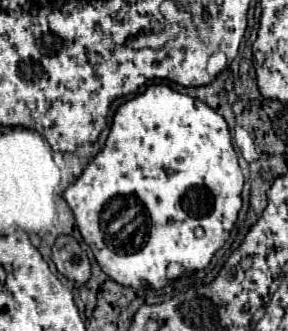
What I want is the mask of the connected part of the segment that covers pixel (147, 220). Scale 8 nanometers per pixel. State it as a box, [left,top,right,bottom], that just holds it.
[63,84,243,290]

